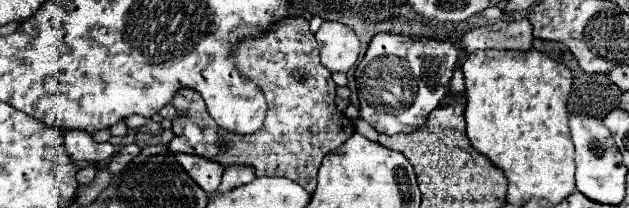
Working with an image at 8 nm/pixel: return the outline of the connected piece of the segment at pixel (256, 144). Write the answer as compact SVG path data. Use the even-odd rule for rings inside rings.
M287 18L257 36L243 38L233 48L233 60L239 72L253 80L265 94L267 116L261 130L251 136L219 130L217 124L207 118L201 94L191 88L181 88L171 100L179 114L173 118L171 130L175 136L169 142L169 150L205 156L223 166L251 164L257 176L283 176L301 184L307 192L313 192L323 156L339 148L355 132L355 126L335 108L335 82L319 60L319 44L309 30L309 22L303 18ZM297 70L303 72L301 80L295 78Z

